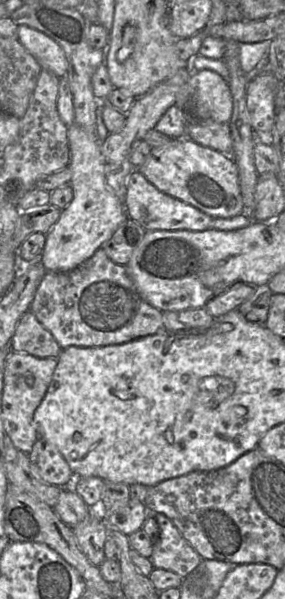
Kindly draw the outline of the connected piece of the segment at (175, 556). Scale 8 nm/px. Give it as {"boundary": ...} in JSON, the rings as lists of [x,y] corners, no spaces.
{"boundary":[[[154,514],[160,527],[159,540],[153,545],[150,560],[154,568],[170,570],[185,578],[202,561],[202,557],[164,514]]]}

